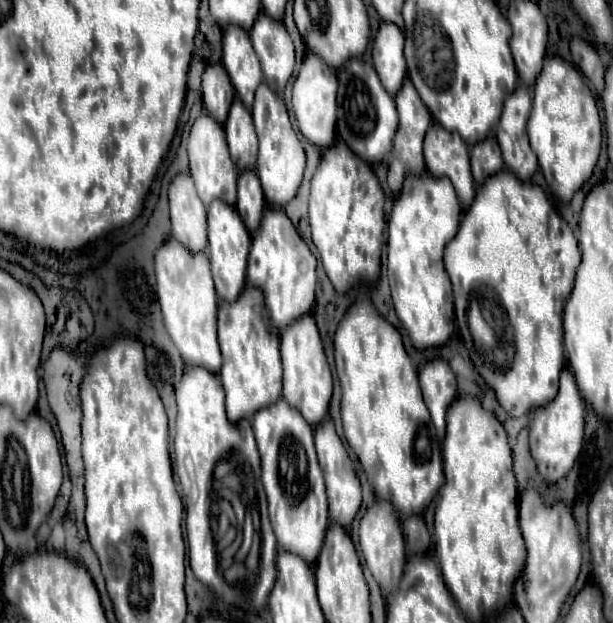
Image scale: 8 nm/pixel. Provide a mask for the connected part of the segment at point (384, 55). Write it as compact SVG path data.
M383 22L373 42L373 68L379 74L383 88L395 96L407 76L403 56L403 32L389 22Z

